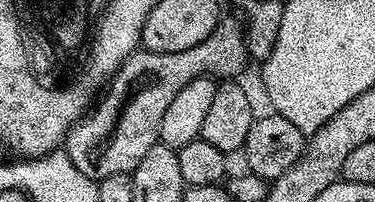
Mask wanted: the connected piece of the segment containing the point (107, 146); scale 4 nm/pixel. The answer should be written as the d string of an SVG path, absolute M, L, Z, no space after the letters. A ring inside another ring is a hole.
M226 18L218 22L207 39L192 49L184 49L180 53L133 51L109 80L98 107L73 128L74 151L69 152L70 160L76 169L84 173L84 177L95 181L113 175L130 175L140 161L144 161L144 153L159 142L162 111L172 105L172 97L176 97L188 81L205 75L226 81L238 77L246 63L248 52L243 24Z

